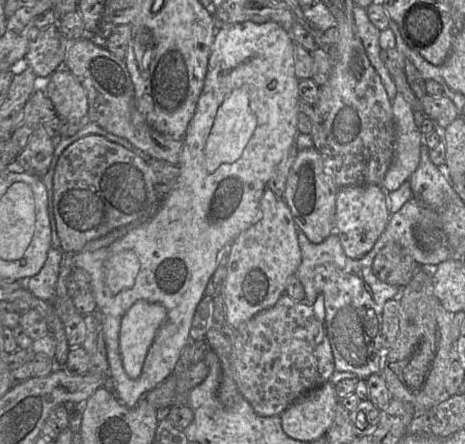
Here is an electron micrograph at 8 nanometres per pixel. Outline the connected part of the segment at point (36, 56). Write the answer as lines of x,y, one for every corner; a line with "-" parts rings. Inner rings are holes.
54,24
37,30
37,37
30,41
24,57
25,63
37,77
49,77
64,63
65,40

